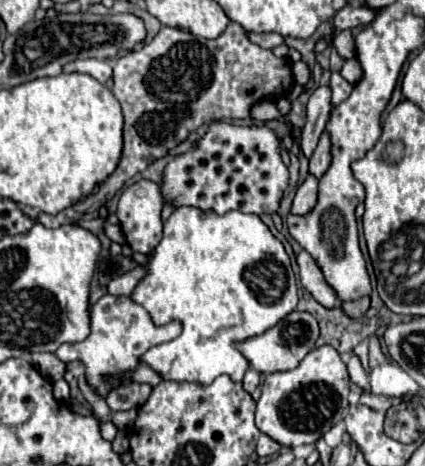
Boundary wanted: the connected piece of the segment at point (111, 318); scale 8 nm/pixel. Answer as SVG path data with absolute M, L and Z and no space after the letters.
M106 294L102 296L92 308L90 308L90 326L92 332L86 340L76 342L76 344L62 344L56 350L56 356L64 362L74 362L80 360L86 368L86 378L88 382L98 390L98 394L106 396L108 390L118 384L118 380L110 380L104 382L102 374L108 372L124 372L124 370L132 370L138 366L138 358L156 344L168 342L172 338L176 338L182 332L182 326L178 326L178 322L170 322L166 326L154 326L150 322L150 316L146 314L146 310L142 310L142 306L134 304L128 296L112 296Z

